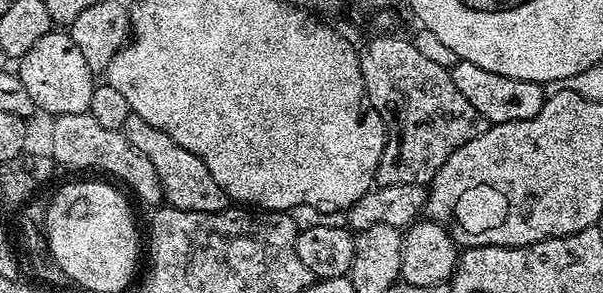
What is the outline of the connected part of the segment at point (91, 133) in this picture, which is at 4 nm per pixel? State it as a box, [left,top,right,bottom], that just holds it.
[50,112,164,207]

